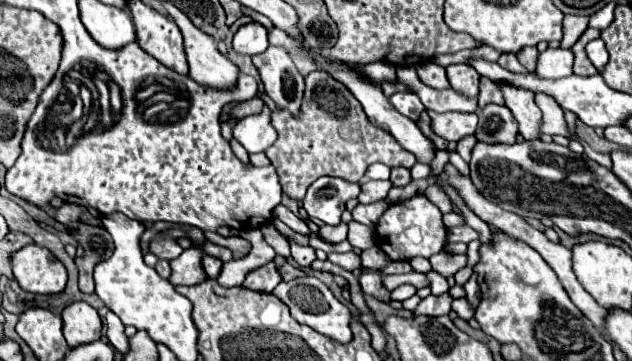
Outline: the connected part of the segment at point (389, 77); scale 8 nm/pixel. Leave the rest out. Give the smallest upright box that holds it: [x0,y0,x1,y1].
[357,62,395,82]

